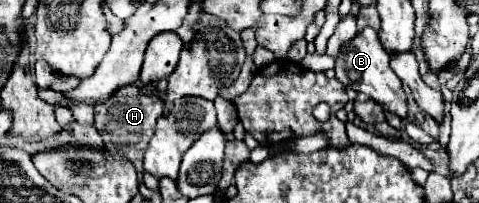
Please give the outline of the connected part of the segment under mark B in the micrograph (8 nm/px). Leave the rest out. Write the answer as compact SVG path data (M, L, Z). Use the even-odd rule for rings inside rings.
M365 27L349 43L341 45L341 49L335 57L335 77L339 83L343 83L347 87L361 91L365 95L371 95L375 101L379 101L385 107L385 111L393 111L401 119L407 117L407 103L405 103L405 93L401 89L401 81L397 79L395 71L391 69L389 53L381 47L381 41L379 41L375 29Z

